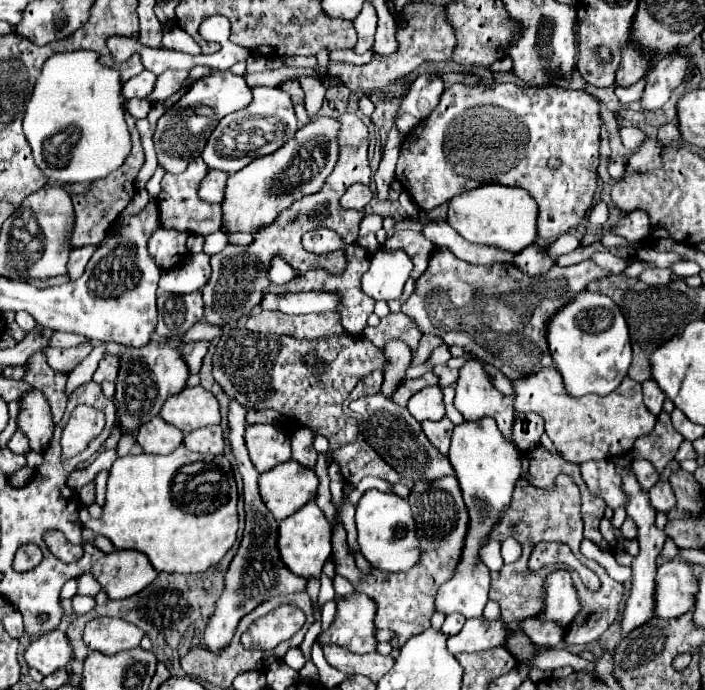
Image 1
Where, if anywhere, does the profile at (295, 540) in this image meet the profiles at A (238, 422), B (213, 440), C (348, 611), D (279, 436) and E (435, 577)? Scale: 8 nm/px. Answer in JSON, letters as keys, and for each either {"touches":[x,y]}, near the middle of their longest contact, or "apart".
{"A":{"touches":[282,558]},"B":"apart","C":"apart","D":"apart","E":{"touches":[331,540]}}

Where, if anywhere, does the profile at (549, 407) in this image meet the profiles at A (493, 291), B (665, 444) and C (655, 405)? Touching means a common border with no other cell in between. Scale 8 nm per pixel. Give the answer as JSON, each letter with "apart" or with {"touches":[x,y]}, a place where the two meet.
{"A":{"touches":[533,374]},"B":{"touches":[645,435]},"C":{"touches":[644,403]}}

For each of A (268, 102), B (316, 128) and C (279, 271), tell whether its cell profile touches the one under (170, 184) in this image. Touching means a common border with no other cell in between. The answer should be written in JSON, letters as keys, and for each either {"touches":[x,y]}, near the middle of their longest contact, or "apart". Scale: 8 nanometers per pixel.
{"A":{"touches":[205,162]},"B":{"touches":[221,218]},"C":"apart"}

